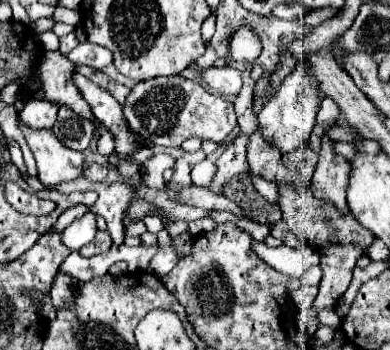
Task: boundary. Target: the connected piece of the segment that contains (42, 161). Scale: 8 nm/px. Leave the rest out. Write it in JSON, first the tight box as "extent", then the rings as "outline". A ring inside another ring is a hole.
{"extent":[18,121,84,187],"outline":[[[18,121],[18,127],[34,153],[38,177],[46,187],[54,187],[62,181],[72,181],[80,175],[84,167],[84,155],[60,145],[52,129],[32,129],[24,121]]]}

